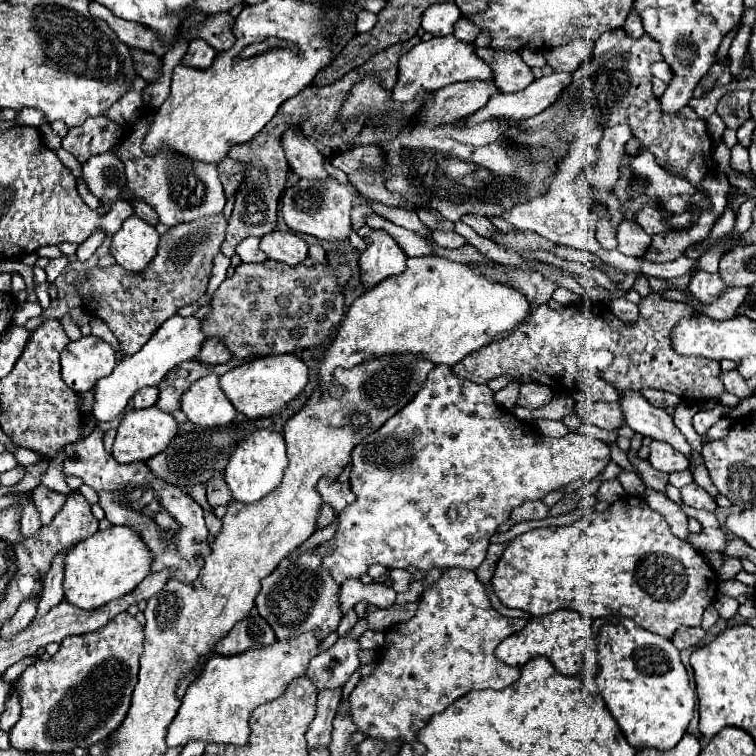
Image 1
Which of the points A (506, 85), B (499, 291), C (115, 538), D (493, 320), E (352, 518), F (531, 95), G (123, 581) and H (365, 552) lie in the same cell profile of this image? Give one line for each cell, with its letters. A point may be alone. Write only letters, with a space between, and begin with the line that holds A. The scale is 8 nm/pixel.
A
B D
C G
E H
F

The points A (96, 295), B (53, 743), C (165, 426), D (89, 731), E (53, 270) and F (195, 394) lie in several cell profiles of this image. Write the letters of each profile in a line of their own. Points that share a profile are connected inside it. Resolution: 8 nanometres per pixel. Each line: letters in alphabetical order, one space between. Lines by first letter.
A
B D
C
E
F

